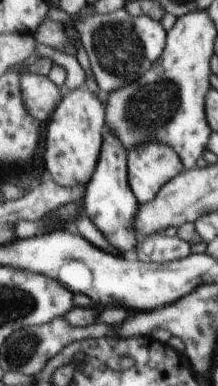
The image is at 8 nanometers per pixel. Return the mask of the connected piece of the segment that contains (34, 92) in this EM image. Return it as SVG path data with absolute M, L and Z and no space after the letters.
M37 73L21 74L25 101L32 114L43 122L49 122L56 115L57 109L65 99L67 90L55 85L48 76Z

